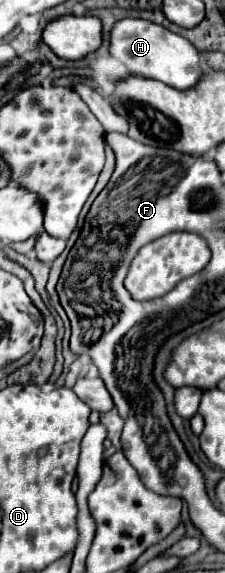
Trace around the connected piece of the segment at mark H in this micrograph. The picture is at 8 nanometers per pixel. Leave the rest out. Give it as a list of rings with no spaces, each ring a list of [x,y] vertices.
[[[123,19],[111,31],[111,55],[125,63],[133,73],[163,81],[175,89],[191,89],[207,73],[201,67],[199,51],[177,33],[143,19]]]

